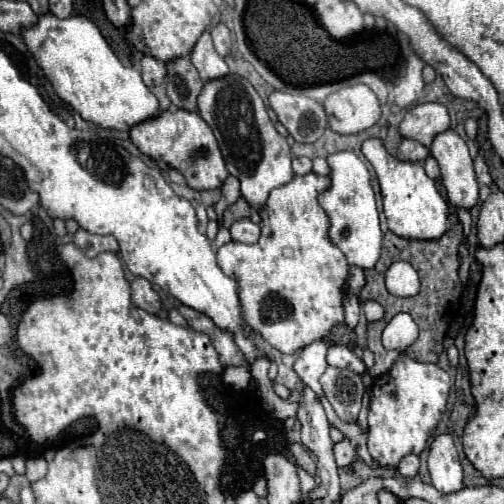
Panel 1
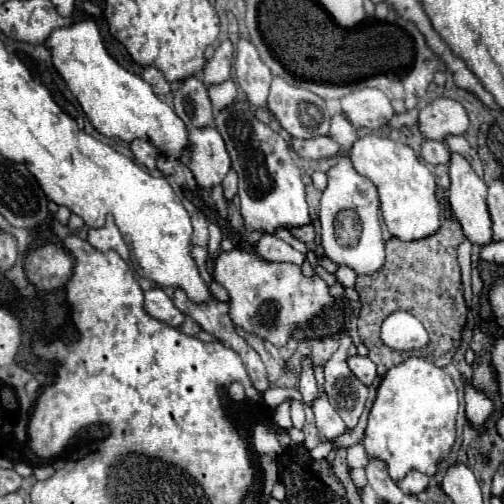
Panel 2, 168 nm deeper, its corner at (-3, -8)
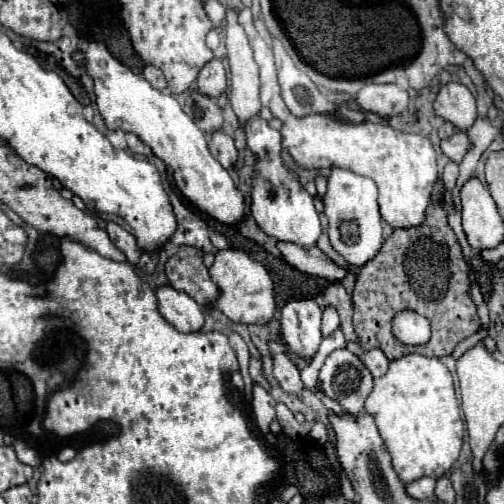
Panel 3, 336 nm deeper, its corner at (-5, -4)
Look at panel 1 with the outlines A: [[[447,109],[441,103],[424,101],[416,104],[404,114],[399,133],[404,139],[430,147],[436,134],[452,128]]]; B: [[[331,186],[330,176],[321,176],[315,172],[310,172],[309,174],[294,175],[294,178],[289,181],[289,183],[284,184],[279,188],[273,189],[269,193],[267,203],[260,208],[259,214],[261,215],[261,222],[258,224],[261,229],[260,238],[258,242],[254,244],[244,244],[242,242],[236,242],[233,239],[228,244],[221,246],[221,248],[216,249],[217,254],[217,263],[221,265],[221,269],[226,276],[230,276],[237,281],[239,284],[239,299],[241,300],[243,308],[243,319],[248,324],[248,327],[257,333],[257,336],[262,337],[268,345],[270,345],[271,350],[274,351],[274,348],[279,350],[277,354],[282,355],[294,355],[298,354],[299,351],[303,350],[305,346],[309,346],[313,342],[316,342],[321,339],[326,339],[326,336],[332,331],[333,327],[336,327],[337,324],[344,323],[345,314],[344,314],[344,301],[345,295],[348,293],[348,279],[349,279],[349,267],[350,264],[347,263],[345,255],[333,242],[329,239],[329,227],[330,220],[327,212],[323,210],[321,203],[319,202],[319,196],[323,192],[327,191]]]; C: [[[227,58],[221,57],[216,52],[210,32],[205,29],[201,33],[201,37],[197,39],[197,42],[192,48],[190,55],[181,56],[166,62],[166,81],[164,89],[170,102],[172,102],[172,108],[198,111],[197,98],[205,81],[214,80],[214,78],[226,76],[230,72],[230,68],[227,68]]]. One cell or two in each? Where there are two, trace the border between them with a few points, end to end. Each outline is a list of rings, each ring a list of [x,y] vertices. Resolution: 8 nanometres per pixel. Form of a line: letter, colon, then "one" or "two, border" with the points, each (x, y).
A: one
B: one
C: two, border (190, 55), (190, 61), (203, 82)

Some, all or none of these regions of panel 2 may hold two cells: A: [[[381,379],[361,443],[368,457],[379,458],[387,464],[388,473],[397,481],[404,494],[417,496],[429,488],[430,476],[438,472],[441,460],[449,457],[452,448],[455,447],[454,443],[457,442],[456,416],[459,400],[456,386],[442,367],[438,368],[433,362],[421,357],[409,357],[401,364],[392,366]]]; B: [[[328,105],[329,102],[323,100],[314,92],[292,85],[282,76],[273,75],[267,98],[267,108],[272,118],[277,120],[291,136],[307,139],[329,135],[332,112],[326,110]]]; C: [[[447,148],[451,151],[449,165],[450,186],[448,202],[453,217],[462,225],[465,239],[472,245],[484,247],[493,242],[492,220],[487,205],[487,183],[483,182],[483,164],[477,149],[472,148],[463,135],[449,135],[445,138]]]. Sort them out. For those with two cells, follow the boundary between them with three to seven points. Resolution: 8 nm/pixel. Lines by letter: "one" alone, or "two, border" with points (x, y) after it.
A: two, border (429, 477), (422, 471), (412, 469), (397, 481)
B: one
C: two, border (451, 153), (459, 153), (472, 169), (482, 177)

